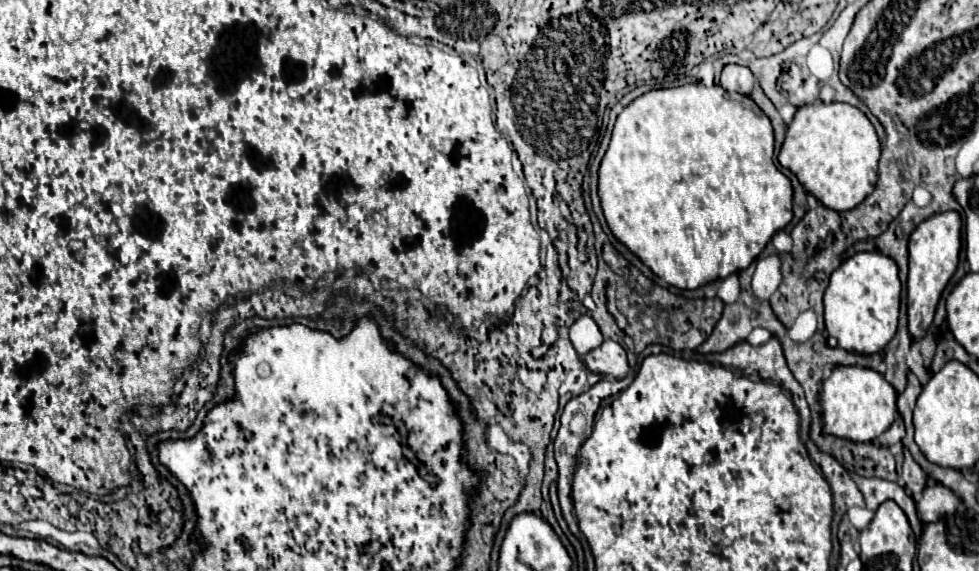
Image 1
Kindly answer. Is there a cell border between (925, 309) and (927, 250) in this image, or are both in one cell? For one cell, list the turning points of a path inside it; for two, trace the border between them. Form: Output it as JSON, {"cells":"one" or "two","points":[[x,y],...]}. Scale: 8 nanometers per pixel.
{"cells":"one","points":[[929,280]]}

